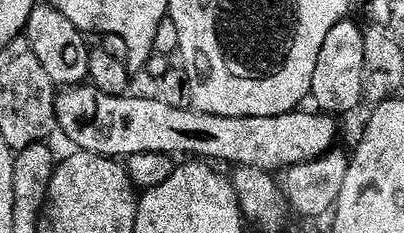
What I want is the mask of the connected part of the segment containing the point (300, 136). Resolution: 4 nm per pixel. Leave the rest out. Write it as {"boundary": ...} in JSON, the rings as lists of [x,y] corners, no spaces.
{"boundary":[[[90,83],[65,88],[56,99],[56,123],[59,132],[61,134],[64,132],[76,144],[77,150],[93,153],[99,157],[127,159],[143,152],[169,155],[181,153],[184,159],[207,159],[212,163],[225,161],[228,167],[256,167],[271,174],[275,174],[276,169],[287,171],[293,166],[314,161],[322,155],[331,153],[337,144],[336,125],[332,122],[335,120],[316,111],[311,111],[312,113],[297,111],[273,117],[218,117],[199,112],[195,108],[170,107],[155,96],[152,96],[153,98],[132,96],[106,95]]]}

